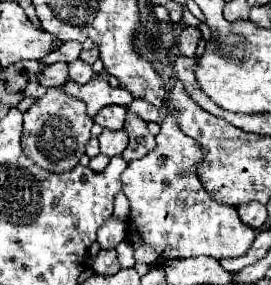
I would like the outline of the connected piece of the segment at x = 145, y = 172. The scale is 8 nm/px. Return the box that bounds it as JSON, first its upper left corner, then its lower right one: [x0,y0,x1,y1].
[121,116,255,264]

